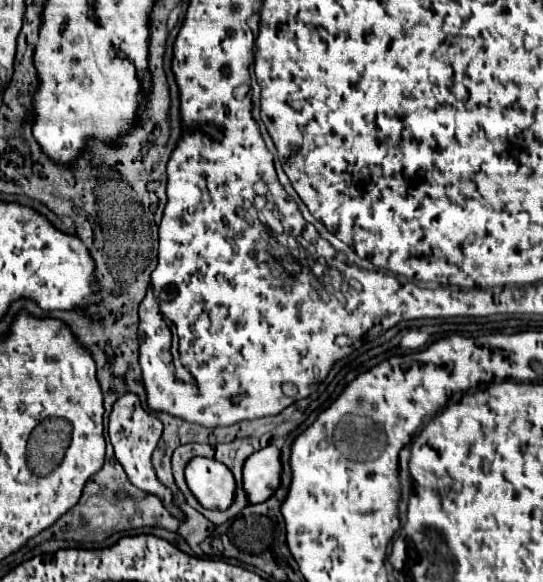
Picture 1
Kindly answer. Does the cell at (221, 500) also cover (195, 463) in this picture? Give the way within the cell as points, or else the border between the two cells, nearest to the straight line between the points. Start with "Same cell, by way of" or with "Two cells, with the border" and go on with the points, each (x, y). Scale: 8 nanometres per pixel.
Same cell, by way of (205, 484)

